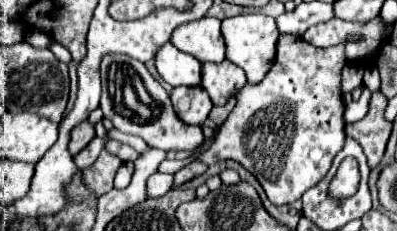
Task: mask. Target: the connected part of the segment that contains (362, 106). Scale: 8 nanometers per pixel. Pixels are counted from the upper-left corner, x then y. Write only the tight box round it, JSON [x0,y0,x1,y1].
[344,87,370,123]

